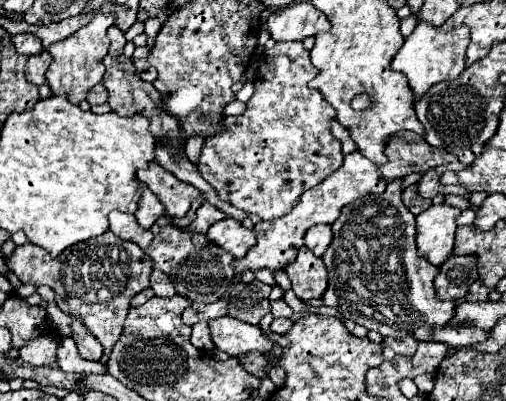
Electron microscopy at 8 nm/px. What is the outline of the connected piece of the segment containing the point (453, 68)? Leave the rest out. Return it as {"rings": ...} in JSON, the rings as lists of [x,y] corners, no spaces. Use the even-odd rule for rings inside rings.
{"rings":[[[418,21],[416,29],[404,41],[404,45],[394,56],[390,67],[408,78],[408,83],[418,99],[430,89],[430,85],[440,83],[440,81],[454,81],[464,71],[468,43],[470,43],[470,29],[466,25],[458,25],[452,31],[442,31],[440,27]]]}

